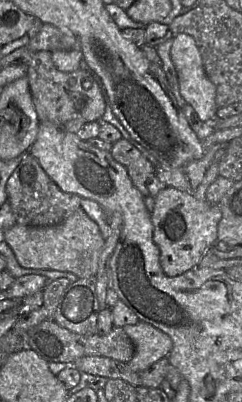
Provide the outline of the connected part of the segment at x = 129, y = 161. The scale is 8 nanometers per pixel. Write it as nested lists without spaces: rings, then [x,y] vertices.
[[[124,138],[113,143],[110,150],[112,157],[122,164],[134,184],[144,197],[150,196],[146,187],[147,179],[155,175],[155,166],[141,152]]]

